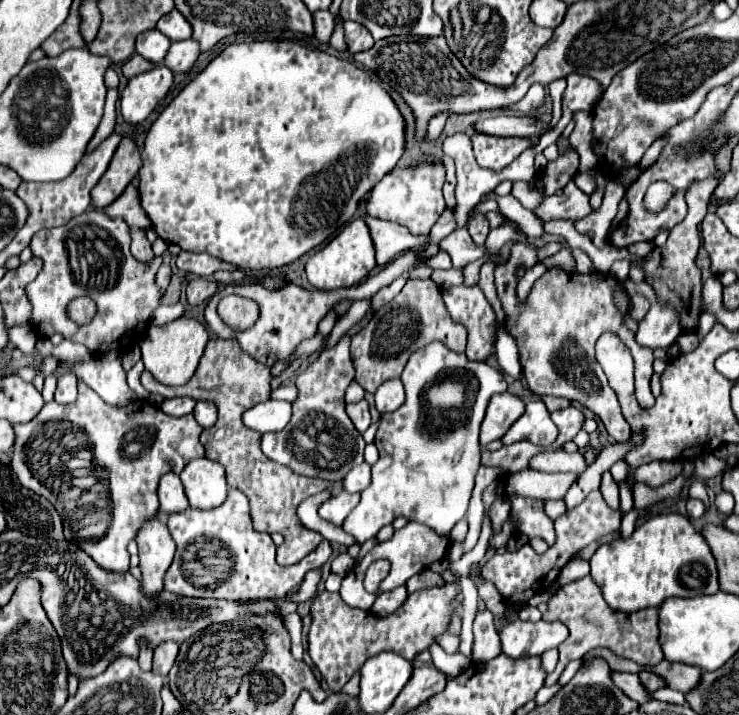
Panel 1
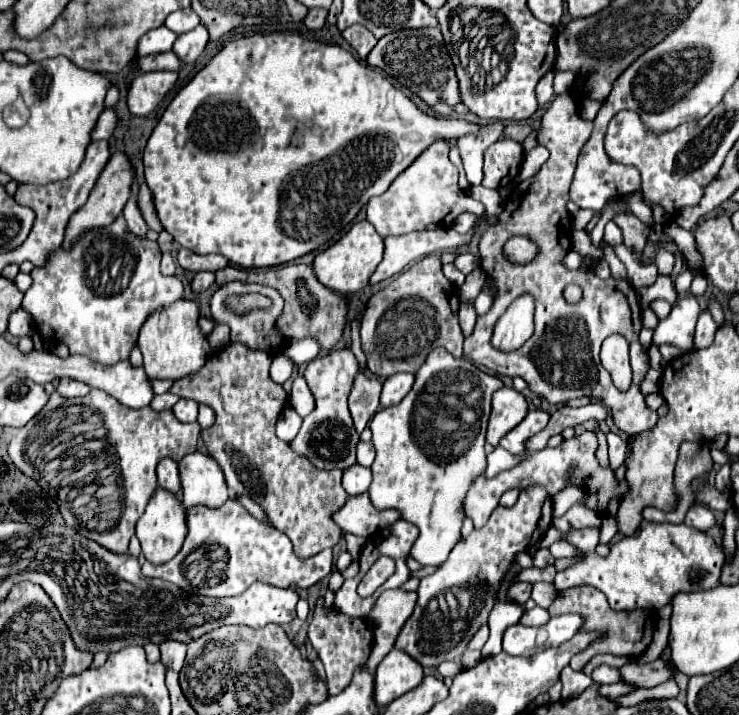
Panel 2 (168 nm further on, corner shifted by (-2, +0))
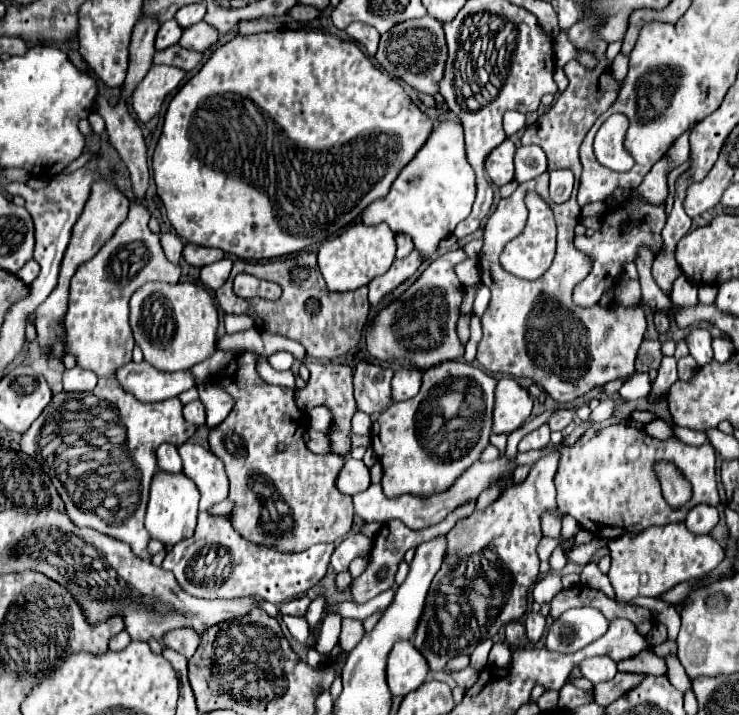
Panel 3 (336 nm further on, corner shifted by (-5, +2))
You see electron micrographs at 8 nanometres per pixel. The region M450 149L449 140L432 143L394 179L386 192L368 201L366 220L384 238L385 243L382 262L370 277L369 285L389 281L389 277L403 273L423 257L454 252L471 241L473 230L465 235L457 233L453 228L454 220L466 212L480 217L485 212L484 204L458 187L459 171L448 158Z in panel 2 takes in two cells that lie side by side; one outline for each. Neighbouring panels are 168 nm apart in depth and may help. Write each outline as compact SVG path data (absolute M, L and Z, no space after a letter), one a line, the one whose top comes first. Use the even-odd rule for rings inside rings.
M449 140L432 143L394 179L386 192L370 198L365 208L366 220L382 238L415 231L453 228L454 220L461 214L467 212L480 217L485 212L484 204L458 187L459 171L448 158L450 149Z
M440 228L385 237L383 259L370 277L369 285L389 281L389 277L403 273L413 262L430 254L454 252L458 247L469 244L472 235L473 230L461 235L454 228Z

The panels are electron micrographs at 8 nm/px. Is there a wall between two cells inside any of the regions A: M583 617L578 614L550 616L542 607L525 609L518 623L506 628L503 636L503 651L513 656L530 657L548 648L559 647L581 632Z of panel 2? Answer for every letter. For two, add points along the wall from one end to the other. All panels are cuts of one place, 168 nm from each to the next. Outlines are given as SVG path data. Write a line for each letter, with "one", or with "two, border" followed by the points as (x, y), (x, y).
A: two, border (551, 616), (545, 623), (539, 626), (525, 626), (518, 622)

